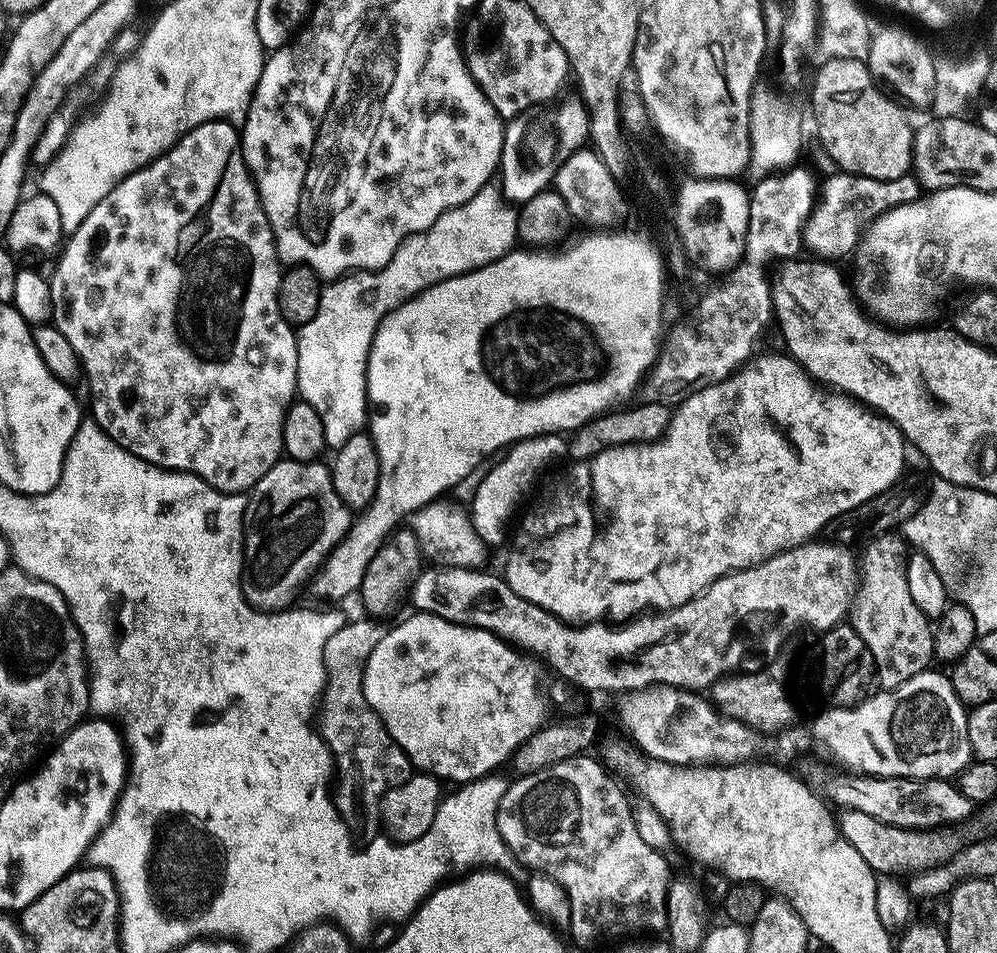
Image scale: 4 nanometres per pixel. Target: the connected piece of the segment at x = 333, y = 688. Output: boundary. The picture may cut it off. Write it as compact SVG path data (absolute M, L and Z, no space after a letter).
M332 670L325 671L324 690L318 701L318 731L325 744L332 752L334 765L334 799L336 808L345 824L357 837L364 836L365 841L376 839L382 828L380 818L380 800L390 788L402 786L414 774L408 755L390 738L386 726L378 718L378 714L366 702L363 690L352 693L352 684L348 680L336 680Z

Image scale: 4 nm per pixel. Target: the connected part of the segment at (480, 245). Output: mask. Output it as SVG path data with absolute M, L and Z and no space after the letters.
M495 183L484 185L474 198L457 208L449 208L425 230L413 232L398 246L396 253L384 266L375 270L361 270L340 277L323 285L318 314L310 322L299 325L296 332L296 349L298 350L298 374L296 386L301 401L314 410L318 410L318 418L322 418L322 426L326 434L326 445L329 449L338 450L346 446L350 438L361 435L365 431L366 421L370 416L370 405L366 395L368 390L368 351L372 345L378 326L384 316L390 314L398 306L402 306L410 298L414 298L431 284L449 280L455 276L464 276L475 268L485 268L496 260L501 260L507 252L513 251L517 243L516 217L517 209L502 195Z

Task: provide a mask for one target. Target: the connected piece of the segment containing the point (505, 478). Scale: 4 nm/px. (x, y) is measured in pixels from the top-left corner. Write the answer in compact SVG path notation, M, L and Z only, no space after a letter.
M545 434L529 436L526 440L518 440L511 445L493 463L490 474L482 478L482 486L470 498L470 515L472 525L480 532L480 537L489 546L500 544L504 540L504 523L512 516L516 503L524 496L524 491L536 480L536 475L547 466L551 460L556 460L566 452L566 440L560 434Z

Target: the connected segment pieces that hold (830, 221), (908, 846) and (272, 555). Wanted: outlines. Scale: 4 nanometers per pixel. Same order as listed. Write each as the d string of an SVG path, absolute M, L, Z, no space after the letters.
M843 170L835 173L837 176L829 178L825 184L821 183L818 188L818 195L815 197L812 212L808 215L808 220L804 223L802 231L802 244L805 249L809 248L813 257L819 258L824 262L839 261L839 256L844 256L853 251L858 244L857 233L852 232L836 232L840 228L840 219L844 216L844 211L847 210L851 204L856 204L859 200L864 200L864 204L868 208L876 208L875 210L883 209L885 206L888 208L897 208L902 204L909 204L914 200L920 199L922 189L920 184L916 181L915 175L909 174L902 178L894 178L893 180L875 180L874 178L866 178L865 176L853 176L852 173Z
M849 808L841 811L838 816L840 834L866 858L866 862L877 874L919 874L954 858L960 852L962 841L960 836L948 826L930 828L900 828L896 824L887 824L878 818L870 818L870 814L862 814Z
M281 458L274 467L262 474L260 481L247 493L248 505L244 511L244 571L242 587L244 598L254 608L284 610L288 603L320 571L332 549L348 535L350 510L334 490L329 465L313 460Z

